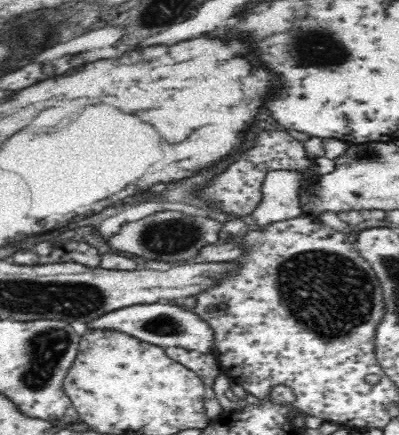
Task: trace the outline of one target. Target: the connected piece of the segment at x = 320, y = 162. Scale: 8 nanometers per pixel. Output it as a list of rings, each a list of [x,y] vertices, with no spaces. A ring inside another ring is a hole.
[[[325,155],[311,156],[310,166],[304,170],[270,170],[260,190],[260,202],[251,214],[253,223],[260,226],[274,221],[290,220],[302,215],[298,190],[310,176],[328,174],[331,160]]]

